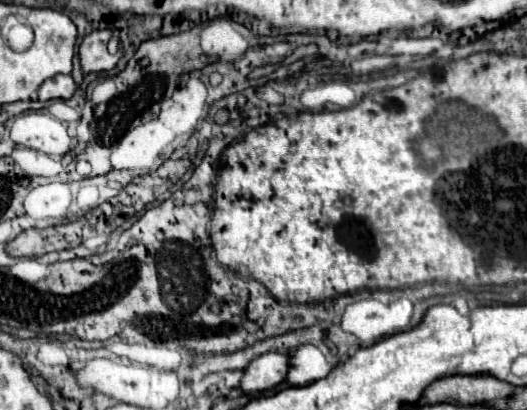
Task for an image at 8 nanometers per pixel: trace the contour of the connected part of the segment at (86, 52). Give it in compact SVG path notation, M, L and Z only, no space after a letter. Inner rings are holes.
M109 29L103 31L93 31L89 33L81 45L79 45L79 61L83 73L93 73L93 71L109 71L115 67L115 63L121 59L123 51L119 49L115 55L107 51L107 43L111 41L113 33Z

